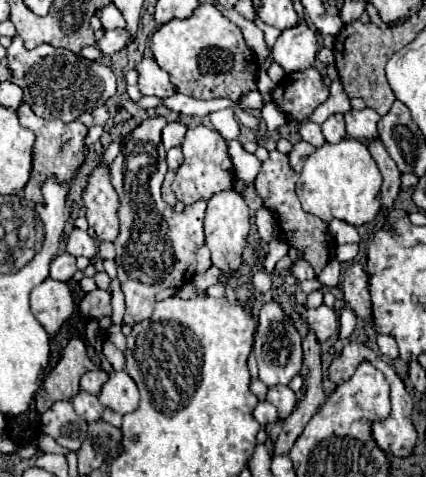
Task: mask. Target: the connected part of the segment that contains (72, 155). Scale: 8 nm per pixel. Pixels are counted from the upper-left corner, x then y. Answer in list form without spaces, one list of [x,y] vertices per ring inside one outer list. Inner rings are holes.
[[[22,102],[16,112],[20,118],[20,124],[30,128],[36,134],[36,142],[32,146],[32,172],[30,172],[30,180],[24,188],[24,198],[28,198],[32,202],[42,202],[40,186],[42,186],[44,178],[60,176],[60,180],[68,184],[74,178],[76,170],[82,166],[82,162],[84,162],[84,136],[86,136],[88,128],[80,120],[74,120],[68,124],[60,122],[60,120],[48,122],[44,118],[36,116],[26,102]]]

